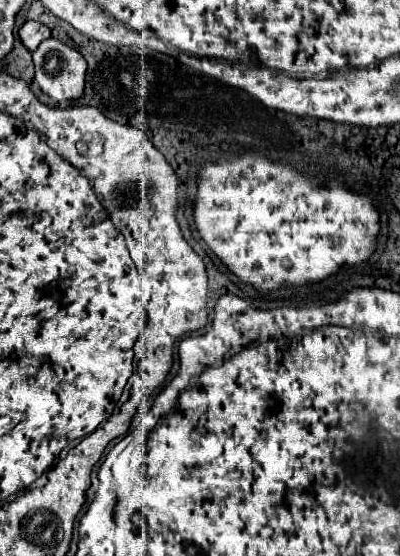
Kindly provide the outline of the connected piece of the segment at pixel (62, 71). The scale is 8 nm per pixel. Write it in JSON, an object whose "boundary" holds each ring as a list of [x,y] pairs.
{"boundary":[[[50,37],[32,53],[38,87],[54,101],[78,99],[84,93],[86,59],[72,47]]]}

